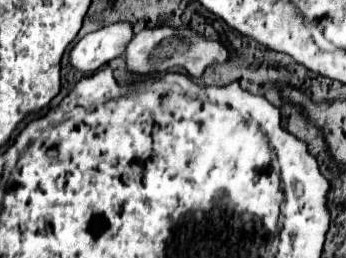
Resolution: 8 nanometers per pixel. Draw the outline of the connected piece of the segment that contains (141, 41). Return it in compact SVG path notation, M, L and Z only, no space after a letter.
M163 25L163 27L139 31L127 45L125 59L127 59L129 71L133 73L145 75L145 73L161 73L171 67L183 67L191 77L199 79L209 65L225 63L229 59L229 51L219 41L213 41L201 33L195 33L189 27L175 29L175 27Z

